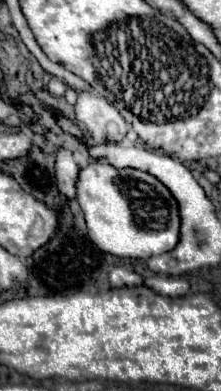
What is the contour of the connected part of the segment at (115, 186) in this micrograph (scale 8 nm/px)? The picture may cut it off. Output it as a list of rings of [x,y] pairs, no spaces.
[[[91,161],[79,173],[77,201],[85,215],[89,239],[105,253],[123,259],[149,259],[179,243],[179,205],[171,191],[145,171],[115,169],[109,163]]]

